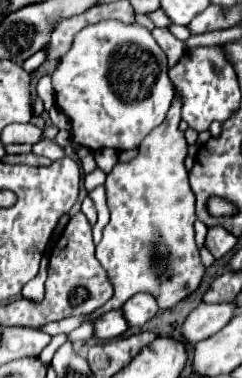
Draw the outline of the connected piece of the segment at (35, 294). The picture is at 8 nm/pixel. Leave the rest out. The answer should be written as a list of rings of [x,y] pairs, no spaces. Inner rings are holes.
[[[44,257],[44,259],[42,259],[42,265],[40,265],[40,271],[38,271],[38,275],[36,275],[32,281],[28,281],[28,283],[24,285],[24,289],[22,289],[22,297],[24,297],[24,299],[28,299],[28,301],[34,301],[34,303],[44,299],[46,267],[48,267],[48,259]]]

